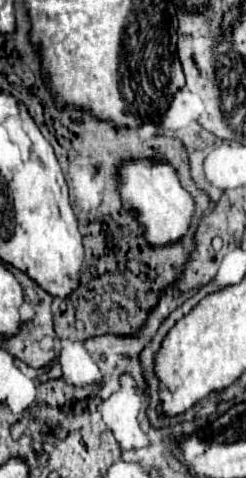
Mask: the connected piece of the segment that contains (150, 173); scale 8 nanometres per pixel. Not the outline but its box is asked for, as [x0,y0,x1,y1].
[120,160,194,246]

